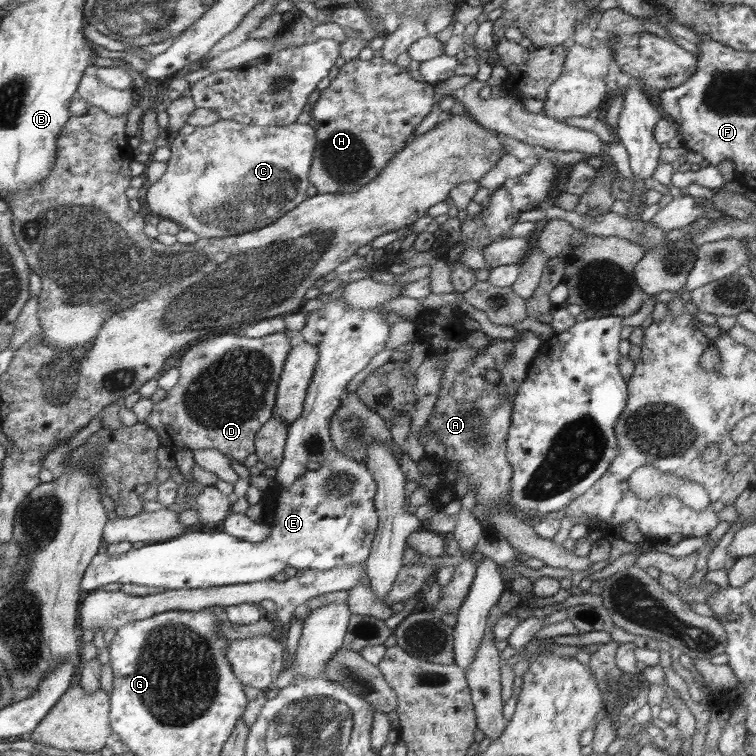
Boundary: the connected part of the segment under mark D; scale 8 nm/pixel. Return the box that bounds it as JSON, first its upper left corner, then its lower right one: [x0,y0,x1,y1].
[145,332,291,463]

